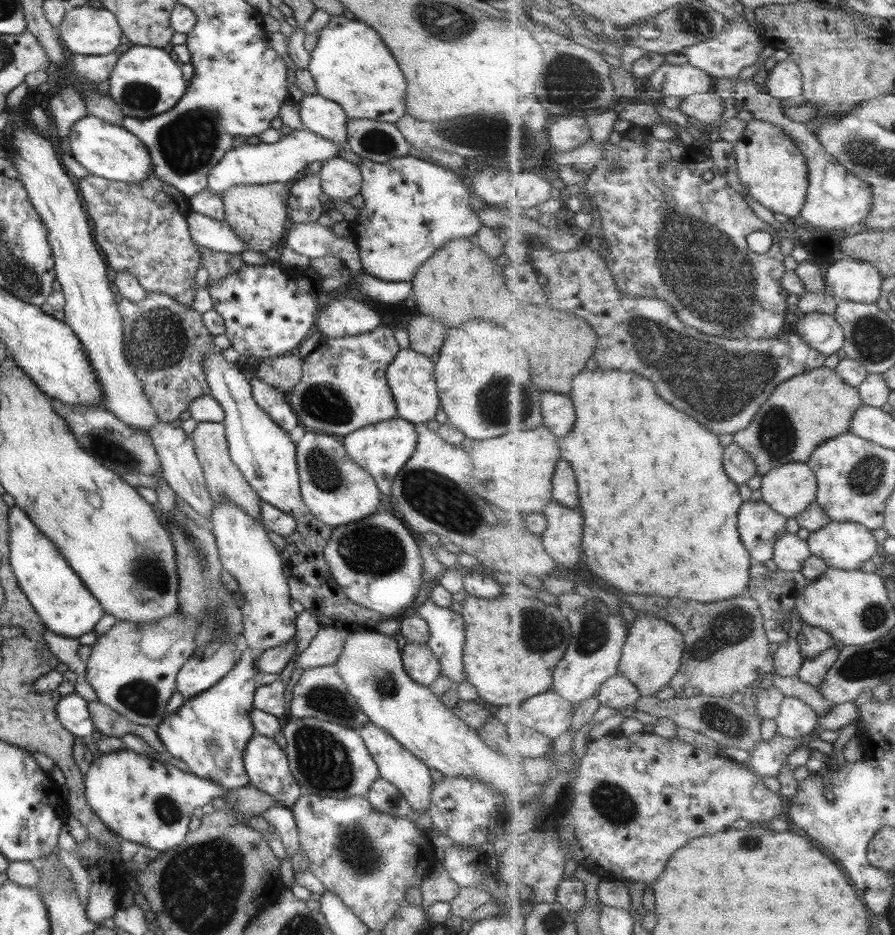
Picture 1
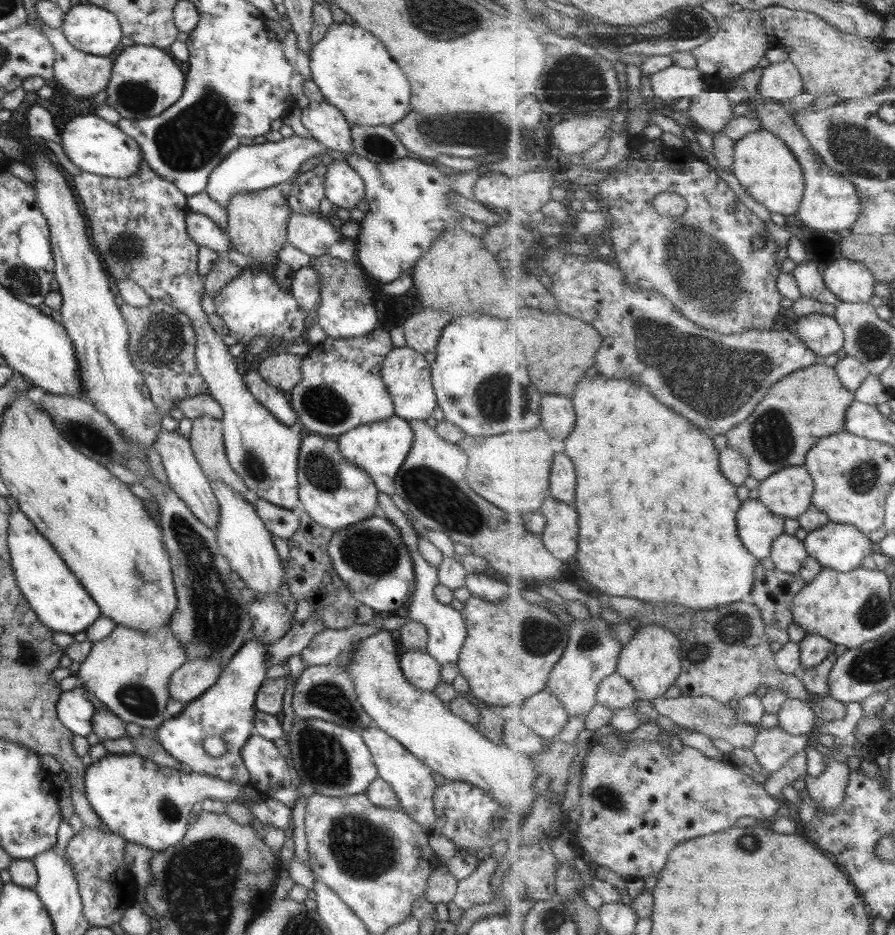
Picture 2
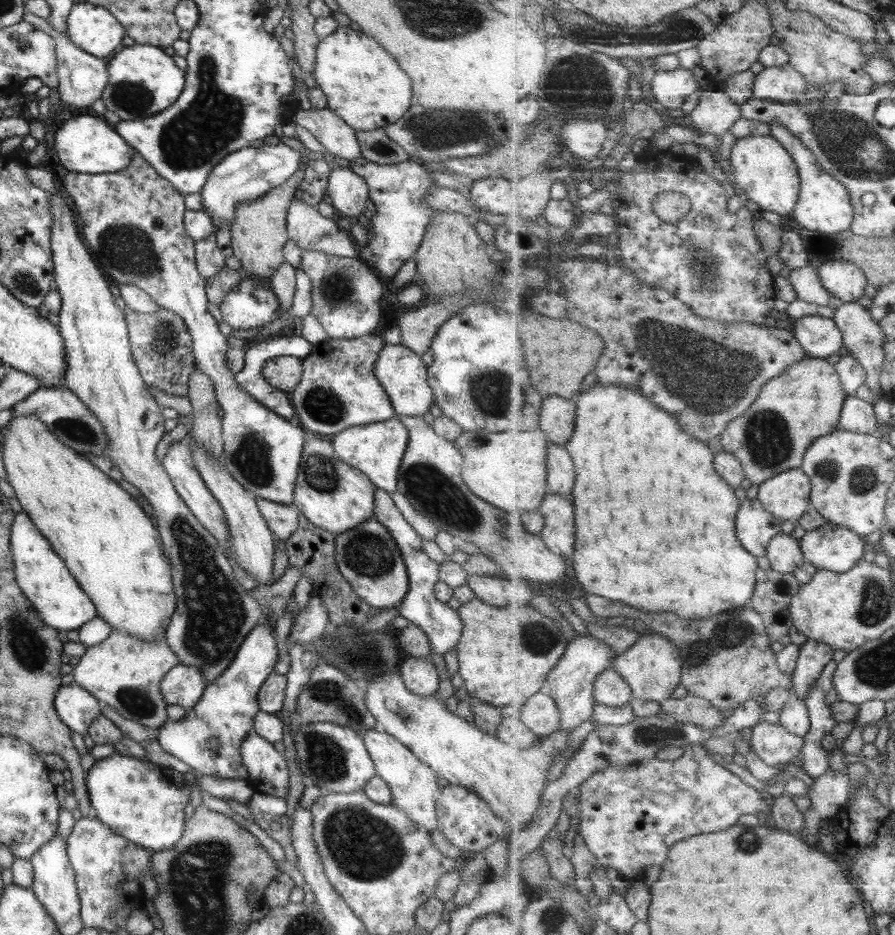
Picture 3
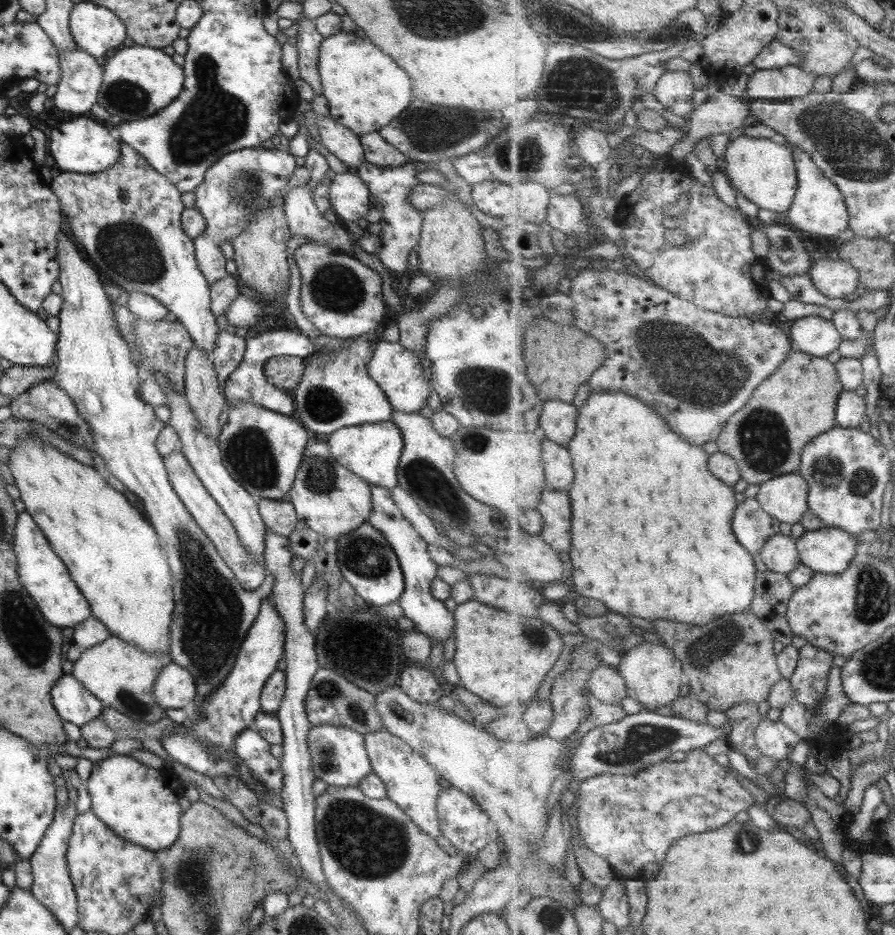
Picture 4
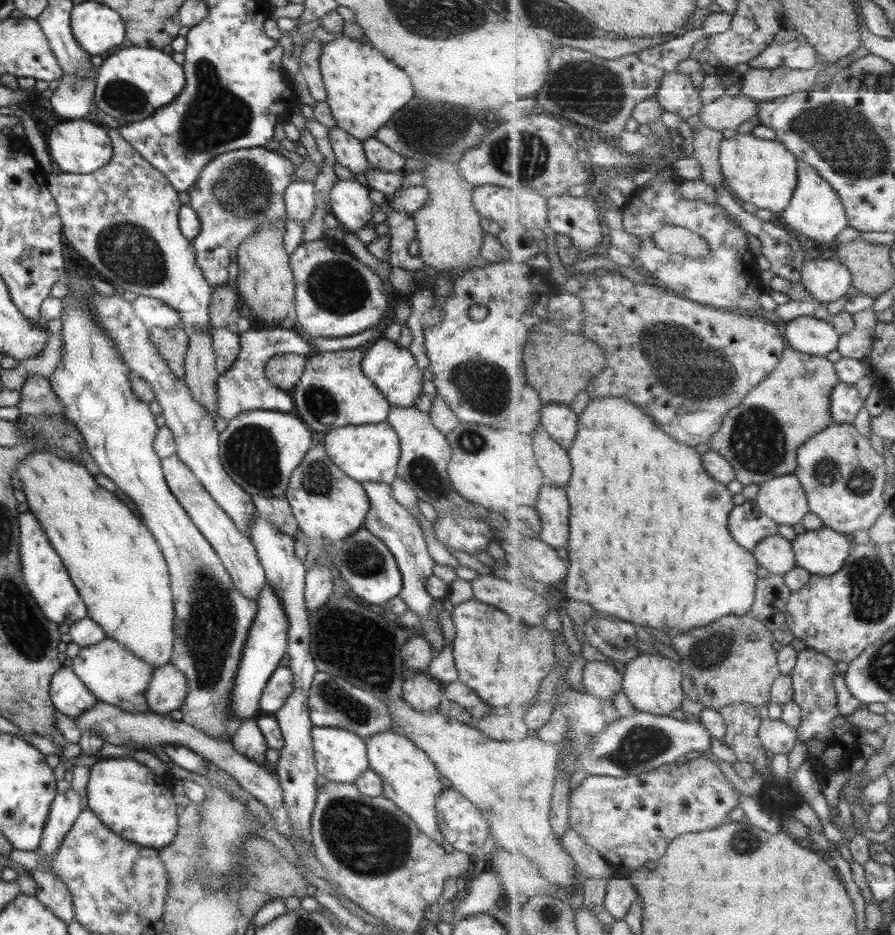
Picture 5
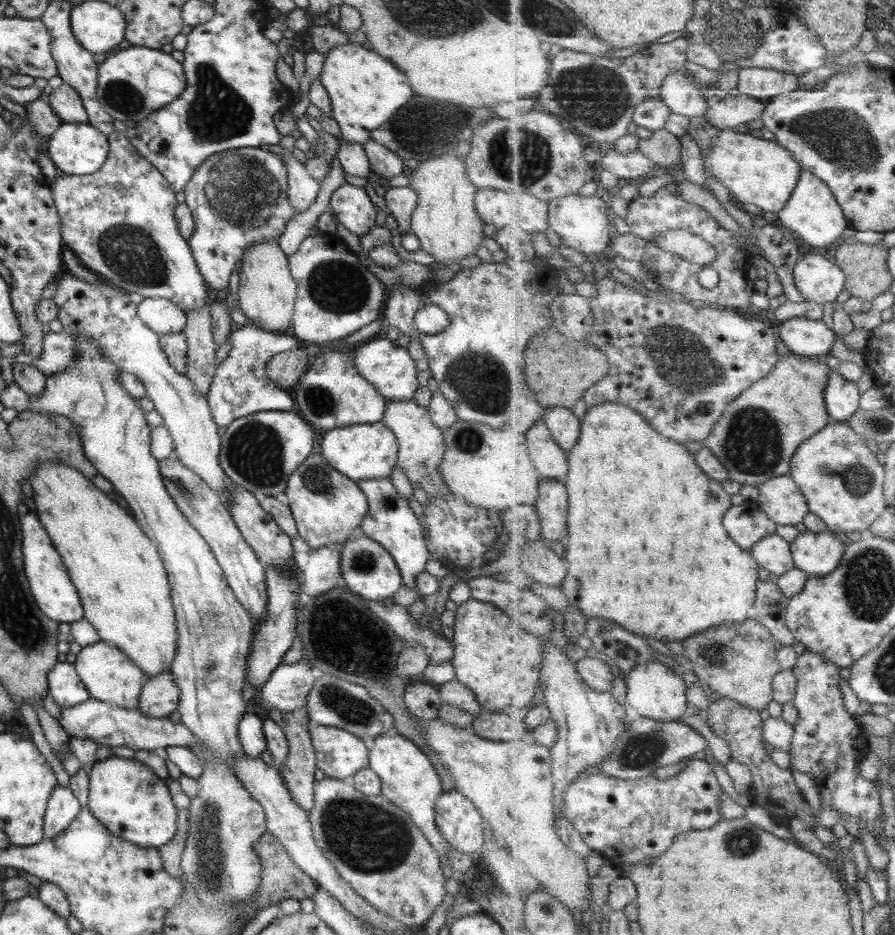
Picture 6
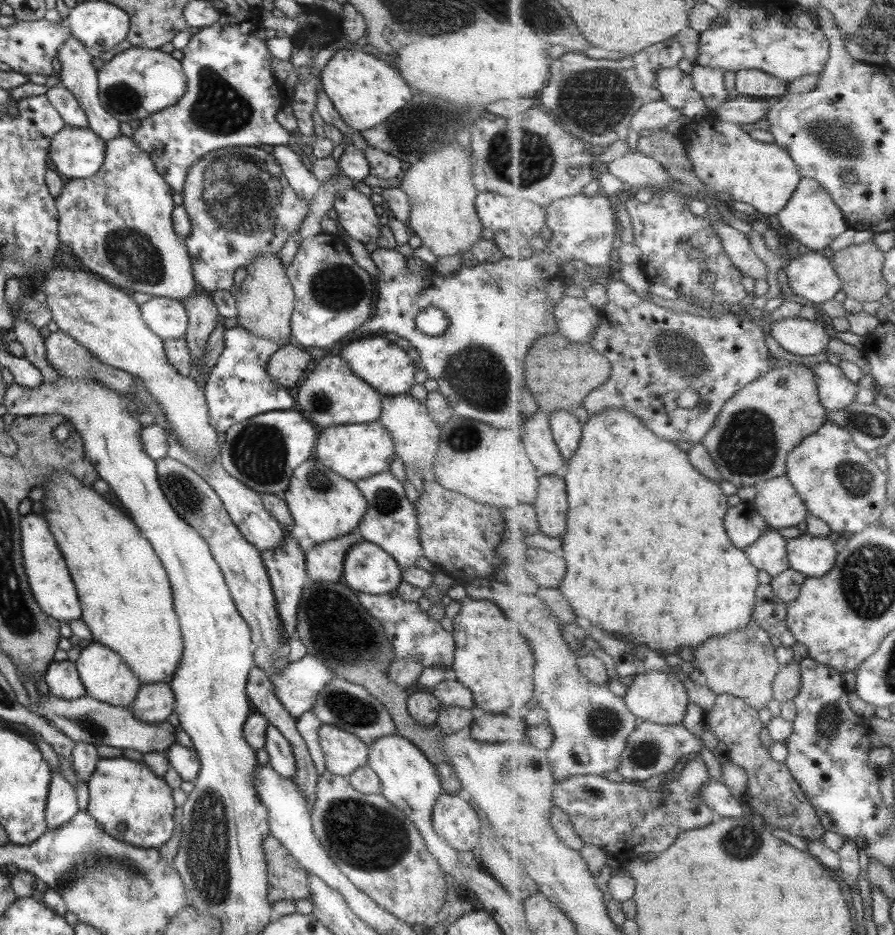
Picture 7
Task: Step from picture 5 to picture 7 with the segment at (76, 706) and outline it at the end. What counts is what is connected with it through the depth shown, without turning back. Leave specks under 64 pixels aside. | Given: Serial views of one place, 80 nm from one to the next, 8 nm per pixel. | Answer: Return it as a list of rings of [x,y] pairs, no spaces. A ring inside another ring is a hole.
[[[67,659],[51,661],[42,679],[48,692],[62,699],[71,700],[86,694],[74,663]]]

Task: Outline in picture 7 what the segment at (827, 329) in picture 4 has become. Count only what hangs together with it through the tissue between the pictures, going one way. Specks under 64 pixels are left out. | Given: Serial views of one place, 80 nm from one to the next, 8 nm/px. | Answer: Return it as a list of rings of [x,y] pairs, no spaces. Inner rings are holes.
[[[784,318],[770,326],[770,336],[793,355],[817,356],[830,350],[831,336],[825,326],[807,318]]]

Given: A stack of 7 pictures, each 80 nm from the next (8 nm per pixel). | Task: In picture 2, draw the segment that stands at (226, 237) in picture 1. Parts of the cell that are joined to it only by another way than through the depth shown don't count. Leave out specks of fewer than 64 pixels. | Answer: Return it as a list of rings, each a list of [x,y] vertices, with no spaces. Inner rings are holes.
[[[187,211],[184,223],[186,233],[199,247],[225,253],[230,248],[227,232],[223,232],[210,218],[204,214]]]

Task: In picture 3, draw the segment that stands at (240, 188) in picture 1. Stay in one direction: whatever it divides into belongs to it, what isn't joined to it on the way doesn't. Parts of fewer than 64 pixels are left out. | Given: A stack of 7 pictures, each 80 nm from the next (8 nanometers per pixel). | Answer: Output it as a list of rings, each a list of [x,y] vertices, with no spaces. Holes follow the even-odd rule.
[[[297,169],[283,184],[272,188],[265,196],[236,204],[229,228],[230,245],[232,255],[239,263],[242,276],[254,278],[257,282],[269,285],[270,278],[284,262],[282,248],[289,240],[286,231],[286,208],[295,189],[303,180],[303,175],[304,171]]]

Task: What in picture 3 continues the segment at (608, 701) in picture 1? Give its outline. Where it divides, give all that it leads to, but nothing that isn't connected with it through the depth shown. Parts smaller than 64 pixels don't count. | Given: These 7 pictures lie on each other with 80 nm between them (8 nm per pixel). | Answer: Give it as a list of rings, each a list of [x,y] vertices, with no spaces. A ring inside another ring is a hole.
[[[615,668],[601,672],[594,685],[596,702],[608,707],[629,705],[634,696],[631,685]]]

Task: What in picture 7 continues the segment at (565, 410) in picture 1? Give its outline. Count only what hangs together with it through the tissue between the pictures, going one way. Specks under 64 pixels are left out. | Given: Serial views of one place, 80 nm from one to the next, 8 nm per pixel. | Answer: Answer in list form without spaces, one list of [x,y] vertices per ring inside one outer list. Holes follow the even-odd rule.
[[[557,411],[549,417],[555,442],[559,445],[563,458],[568,462],[580,448],[584,436],[584,424],[568,411]]]

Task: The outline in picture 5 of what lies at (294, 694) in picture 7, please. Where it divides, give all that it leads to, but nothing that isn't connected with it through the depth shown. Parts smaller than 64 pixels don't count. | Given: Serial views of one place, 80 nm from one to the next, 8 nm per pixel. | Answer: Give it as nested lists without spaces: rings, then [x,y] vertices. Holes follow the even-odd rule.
[[[278,666],[269,677],[260,694],[259,708],[265,712],[275,712],[285,704],[293,690],[293,673],[286,666]]]

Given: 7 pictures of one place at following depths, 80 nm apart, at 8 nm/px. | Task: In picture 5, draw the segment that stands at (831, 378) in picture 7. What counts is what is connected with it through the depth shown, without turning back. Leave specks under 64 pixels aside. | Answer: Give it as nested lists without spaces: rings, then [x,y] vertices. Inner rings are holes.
[[[840,381],[834,389],[831,401],[835,423],[853,424],[859,410],[863,408],[863,398],[859,396],[855,386],[845,382]]]

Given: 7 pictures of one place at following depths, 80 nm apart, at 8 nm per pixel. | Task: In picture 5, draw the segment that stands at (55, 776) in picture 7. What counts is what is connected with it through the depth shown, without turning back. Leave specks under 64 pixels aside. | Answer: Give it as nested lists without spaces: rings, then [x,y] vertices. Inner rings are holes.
[[[71,788],[65,792],[55,793],[49,803],[49,813],[39,842],[39,856],[49,858],[57,852],[65,834],[81,812],[80,797]]]

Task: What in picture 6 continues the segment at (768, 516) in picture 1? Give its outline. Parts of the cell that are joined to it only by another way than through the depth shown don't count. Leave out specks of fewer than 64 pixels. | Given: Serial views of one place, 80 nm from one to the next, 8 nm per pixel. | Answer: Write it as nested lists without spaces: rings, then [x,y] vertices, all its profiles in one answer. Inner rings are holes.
[[[748,499],[728,510],[724,516],[724,525],[729,536],[748,550],[762,538],[775,534],[778,527],[778,524],[760,509],[757,500]]]

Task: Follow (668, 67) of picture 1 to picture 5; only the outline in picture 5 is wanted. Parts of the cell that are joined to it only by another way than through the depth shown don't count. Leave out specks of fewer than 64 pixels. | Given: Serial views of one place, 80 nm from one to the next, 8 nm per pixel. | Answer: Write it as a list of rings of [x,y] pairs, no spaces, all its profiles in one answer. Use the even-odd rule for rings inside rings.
[[[678,70],[663,79],[656,98],[665,111],[678,114],[683,119],[699,114],[704,107],[700,92],[693,86],[691,76]]]

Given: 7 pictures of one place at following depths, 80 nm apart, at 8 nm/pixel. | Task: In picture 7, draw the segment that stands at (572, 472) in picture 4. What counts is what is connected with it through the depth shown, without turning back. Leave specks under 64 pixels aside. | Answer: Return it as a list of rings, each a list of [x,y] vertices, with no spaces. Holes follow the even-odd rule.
[[[540,410],[527,418],[523,433],[529,458],[544,475],[556,475],[557,470],[568,466],[559,445],[555,442],[548,414]]]

